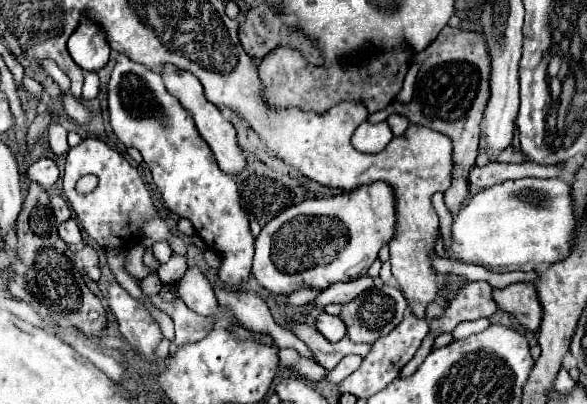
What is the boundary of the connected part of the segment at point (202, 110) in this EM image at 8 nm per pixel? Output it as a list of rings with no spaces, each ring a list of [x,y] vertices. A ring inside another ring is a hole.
[[[165,65],[163,71],[161,71],[161,75],[163,75],[163,83],[165,83],[167,91],[171,95],[175,95],[181,101],[181,105],[193,115],[193,121],[197,125],[197,131],[207,141],[207,145],[211,147],[211,151],[213,151],[213,155],[215,155],[221,171],[225,171],[227,175],[233,175],[233,177],[239,175],[241,171],[245,171],[247,157],[245,157],[245,151],[237,143],[237,131],[235,131],[235,127],[231,125],[231,121],[227,121],[221,115],[221,111],[209,99],[205,99],[203,85],[199,83],[199,79],[193,77],[191,73],[185,73],[185,71],[173,67],[173,65]]]

